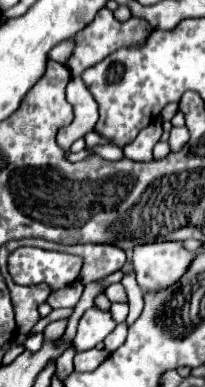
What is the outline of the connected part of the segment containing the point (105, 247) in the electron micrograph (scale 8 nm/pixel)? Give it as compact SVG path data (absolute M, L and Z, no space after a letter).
M28 238L22 244L80 256L84 260L82 272L80 272L80 282L82 284L98 282L98 280L106 278L108 274L120 270L126 262L124 250L120 250L116 246L110 246L110 244L76 244L76 246L72 246L56 244L56 242L48 242L48 240L40 240L40 238L36 238L36 240Z

